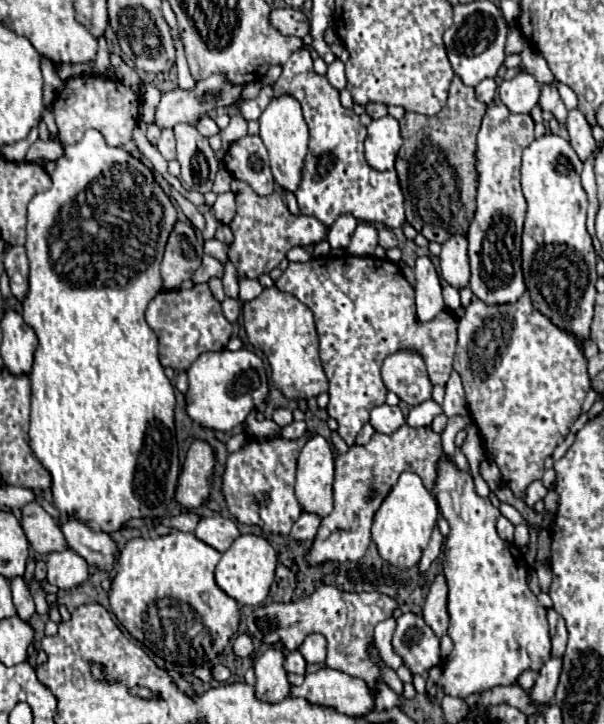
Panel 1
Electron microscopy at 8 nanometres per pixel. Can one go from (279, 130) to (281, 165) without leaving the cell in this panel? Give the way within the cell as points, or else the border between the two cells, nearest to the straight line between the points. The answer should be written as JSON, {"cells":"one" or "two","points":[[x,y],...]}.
{"cells":"one","points":[[287,165]]}

